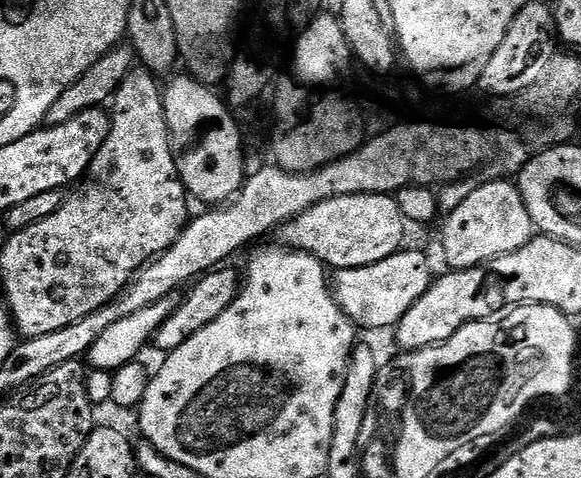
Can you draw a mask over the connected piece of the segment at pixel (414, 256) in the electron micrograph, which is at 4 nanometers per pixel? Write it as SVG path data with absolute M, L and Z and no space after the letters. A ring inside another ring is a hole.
M402 248L400 253L391 255L379 263L371 263L367 267L355 267L354 269L338 269L335 273L335 296L341 309L348 315L354 324L362 330L365 329L389 329L392 330L411 311L411 307L433 286L435 272L429 257L420 253L417 249Z

